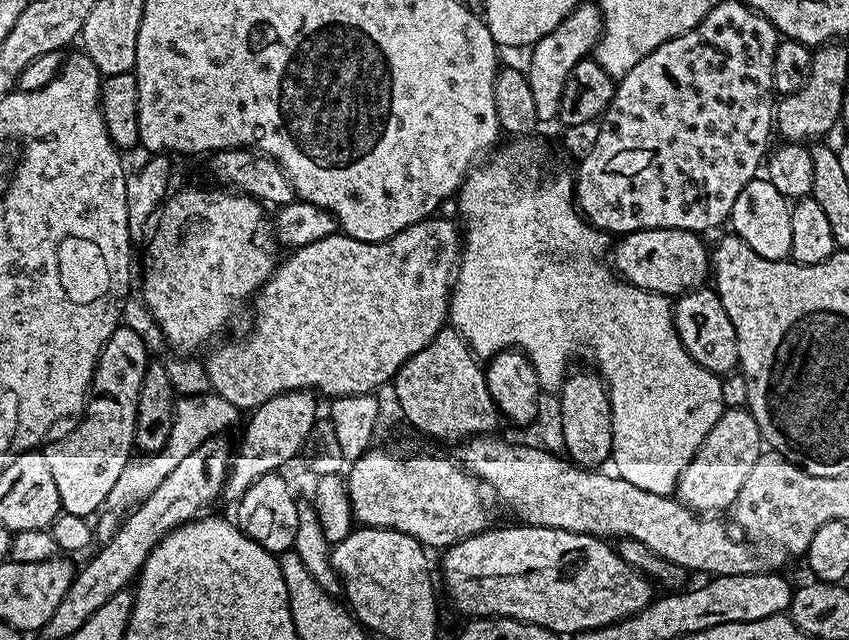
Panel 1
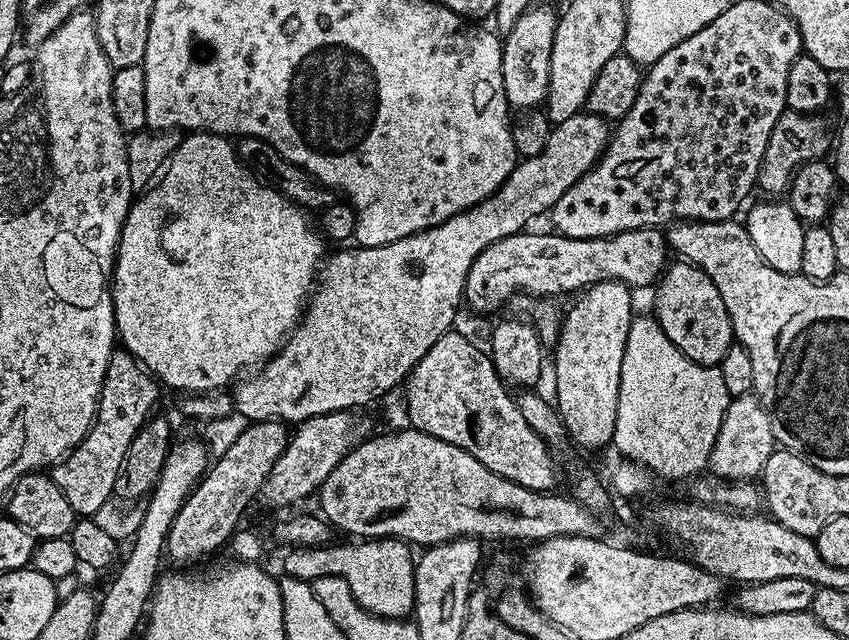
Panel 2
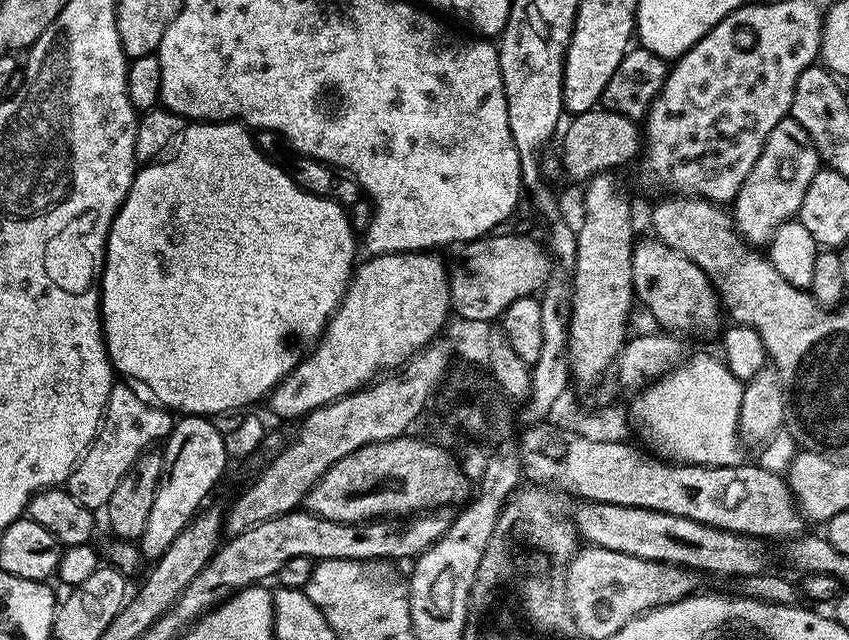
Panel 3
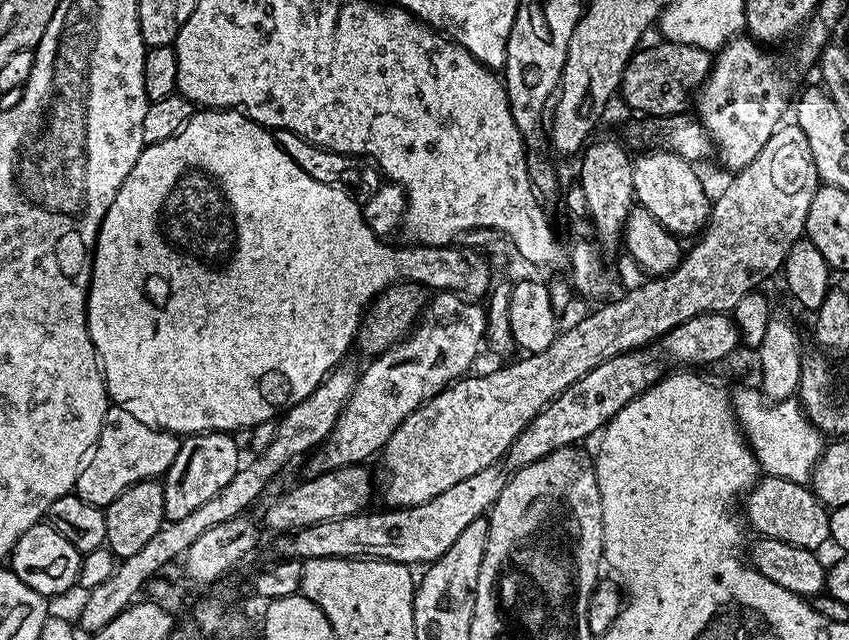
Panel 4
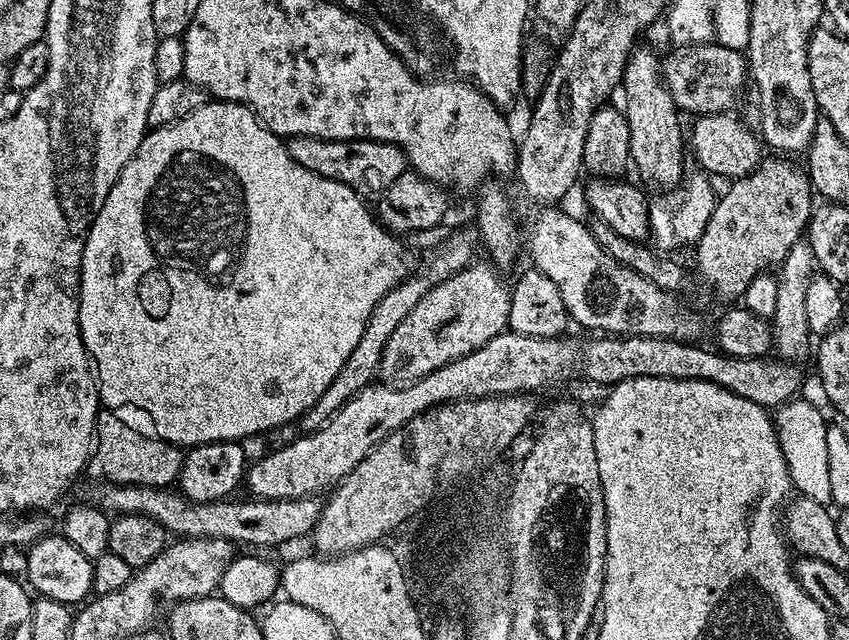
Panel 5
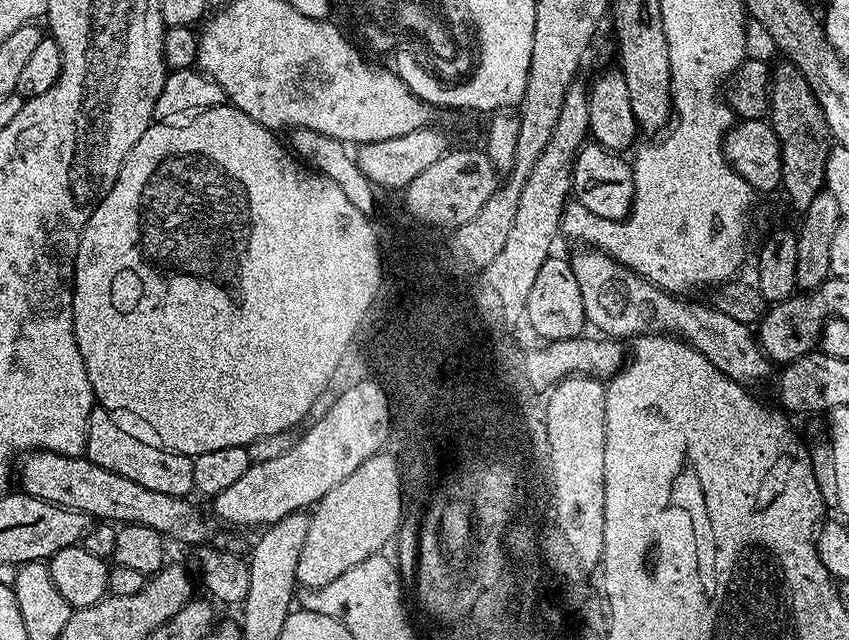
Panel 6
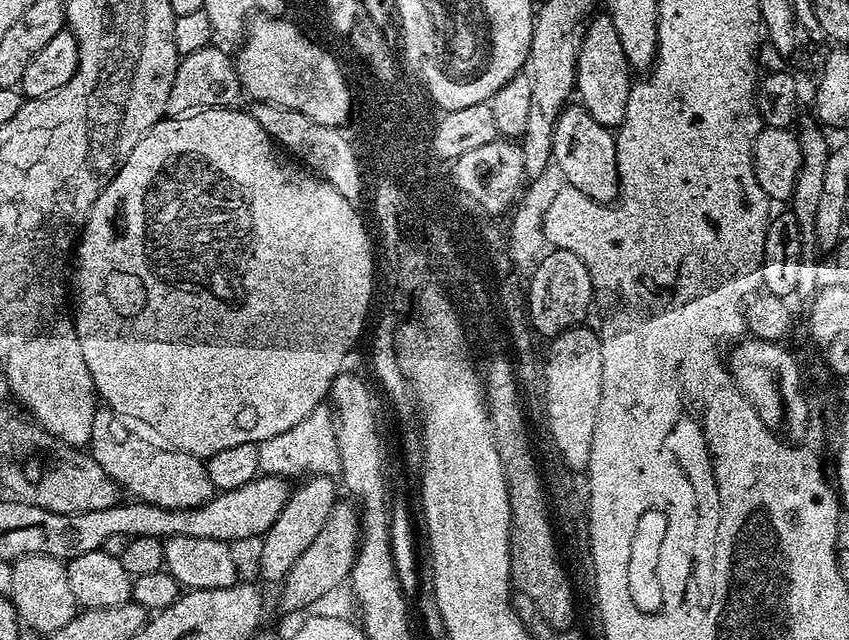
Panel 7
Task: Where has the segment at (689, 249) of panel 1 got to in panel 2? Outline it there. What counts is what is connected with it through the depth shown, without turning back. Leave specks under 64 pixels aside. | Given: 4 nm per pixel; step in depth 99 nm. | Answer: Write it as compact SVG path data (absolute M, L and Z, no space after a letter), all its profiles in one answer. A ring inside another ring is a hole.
M656 226L593 240L566 238L552 230L532 231L502 238L476 255L464 283L463 299L467 307L469 304L476 312L492 312L519 292L529 292L532 296L556 296L559 292L576 294L602 280L621 280L629 288L639 290L647 284L655 285L670 260L665 233Z

